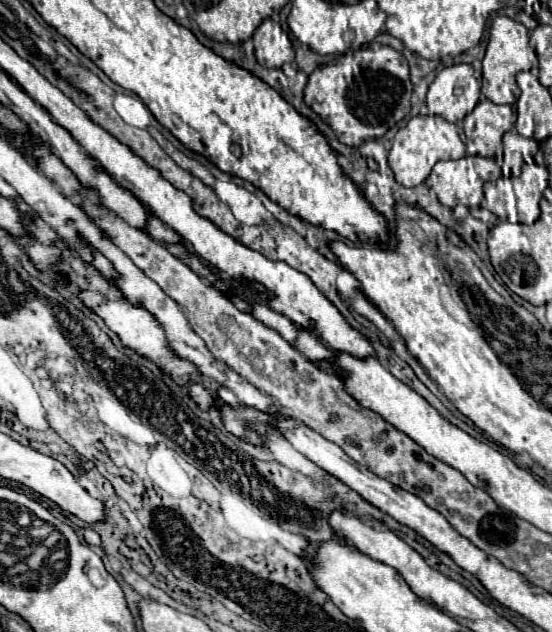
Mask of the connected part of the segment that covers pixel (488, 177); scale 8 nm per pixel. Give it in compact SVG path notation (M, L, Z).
M473 111L464 118L464 133L466 135L466 152L465 157L457 159L457 161L439 161L433 171L425 181L426 185L435 191L437 199L441 205L445 207L455 207L455 205L465 205L465 207L479 207L483 201L483 183L485 181L493 181L501 175L495 159L485 159L481 155L477 155L477 145L473 141L473 133L475 133L475 117Z

